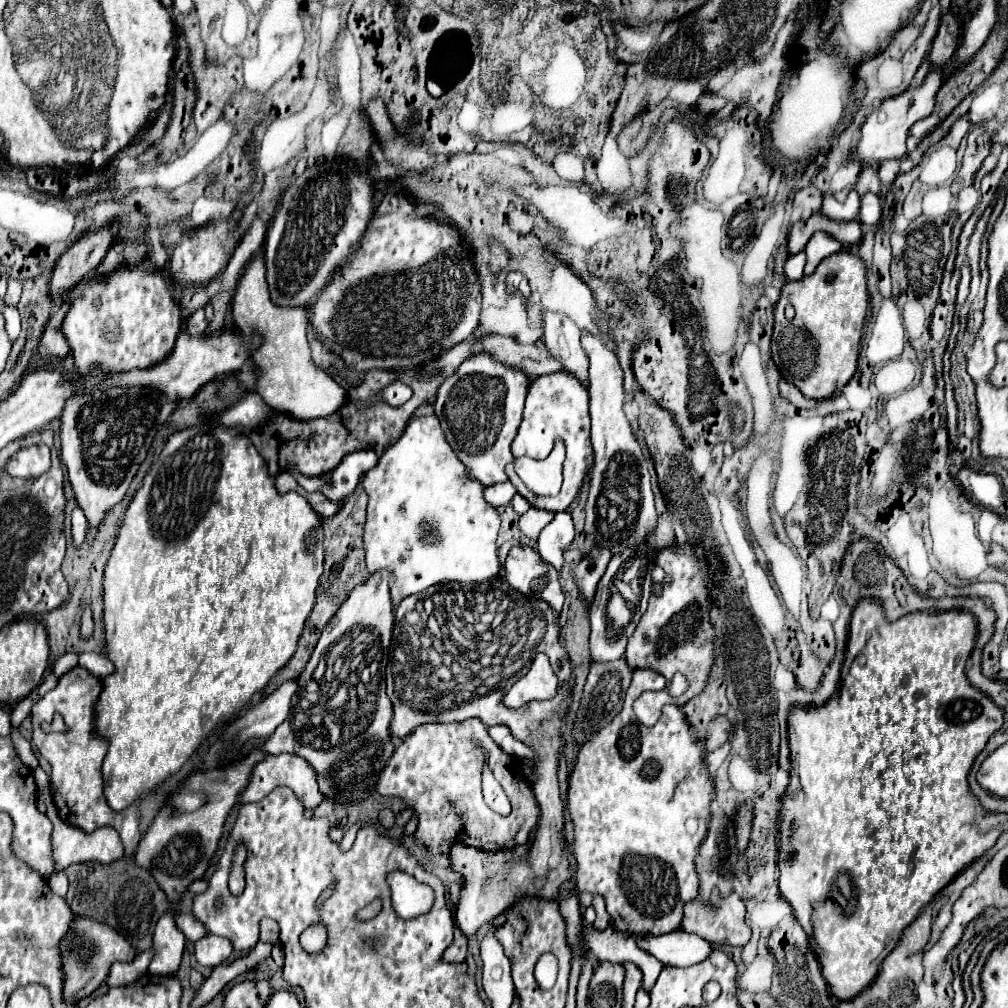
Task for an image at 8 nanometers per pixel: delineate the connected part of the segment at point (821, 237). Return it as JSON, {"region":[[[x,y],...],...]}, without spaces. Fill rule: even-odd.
{"region":[[[816,233],[816,235],[812,235],[812,239],[806,243],[806,249],[804,249],[804,253],[806,253],[804,275],[812,275],[814,269],[816,269],[816,265],[822,259],[838,253],[840,249],[842,249],[842,243],[836,241],[836,239],[832,239],[832,235],[828,235],[828,233]]]}

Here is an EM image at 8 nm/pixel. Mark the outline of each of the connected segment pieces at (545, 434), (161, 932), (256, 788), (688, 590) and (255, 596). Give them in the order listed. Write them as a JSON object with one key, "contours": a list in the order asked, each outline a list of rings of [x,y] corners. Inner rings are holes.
{"contours":[[[[552,373],[538,377],[530,383],[526,403],[524,403],[524,417],[522,425],[518,429],[516,439],[512,441],[512,455],[514,457],[532,457],[532,459],[544,459],[554,449],[556,441],[564,441],[566,447],[566,461],[564,461],[564,483],[558,495],[554,497],[540,497],[530,493],[520,477],[514,473],[514,465],[510,463],[506,467],[510,483],[516,487],[516,491],[536,509],[546,509],[552,513],[566,511],[570,503],[580,493],[580,487],[592,467],[592,447],[590,447],[590,417],[588,417],[588,391],[586,387],[574,379],[574,375],[568,373]]],[[[158,923],[154,929],[154,957],[150,961],[148,971],[152,975],[174,975],[178,971],[182,953],[184,953],[186,937],[176,931],[172,923]]],[[[264,755],[264,759],[254,765],[252,775],[250,775],[250,781],[248,781],[248,785],[244,787],[244,791],[240,793],[238,803],[244,805],[244,803],[262,801],[272,789],[276,789],[276,787],[280,787],[280,785],[290,787],[290,789],[296,793],[296,797],[302,801],[302,805],[304,805],[306,809],[310,809],[310,811],[314,811],[314,809],[320,805],[320,801],[324,799],[324,795],[318,791],[316,771],[314,771],[304,759],[300,759],[300,757],[296,757],[296,755],[290,755],[290,757],[272,757],[272,755]]],[[[676,541],[674,545],[670,547],[664,547],[658,551],[656,555],[656,563],[658,567],[664,569],[664,573],[672,579],[672,581],[662,581],[662,591],[660,593],[652,593],[650,599],[648,599],[648,609],[646,613],[640,617],[640,623],[636,627],[636,631],[632,633],[632,637],[628,639],[628,647],[626,647],[626,663],[630,669],[652,669],[652,671],[658,671],[660,675],[666,677],[666,683],[672,681],[672,675],[676,671],[684,673],[688,677],[688,691],[682,695],[682,697],[672,697],[668,693],[668,687],[662,689],[662,691],[648,691],[648,693],[642,693],[638,699],[636,699],[636,707],[634,707],[634,713],[636,717],[652,727],[658,723],[660,719],[660,711],[664,705],[678,705],[682,707],[688,699],[696,697],[708,683],[708,677],[710,677],[710,671],[712,671],[712,665],[714,665],[714,625],[710,621],[710,607],[716,603],[716,597],[714,597],[714,591],[710,591],[710,585],[712,585],[712,571],[708,569],[708,561],[704,557],[704,553],[700,551],[700,547],[696,547],[696,543],[680,543]]],[[[204,421],[184,431],[174,433],[158,459],[152,463],[142,487],[130,501],[124,521],[120,525],[116,545],[104,569],[104,629],[106,629],[106,653],[116,671],[102,679],[102,693],[96,703],[96,731],[110,741],[108,753],[102,761],[104,795],[114,811],[124,811],[130,803],[150,793],[160,781],[176,773],[188,757],[200,747],[200,743],[218,725],[242,711],[252,695],[276,675],[280,667],[292,657],[296,641],[302,633],[304,621],[314,607],[318,579],[324,563],[324,531],[318,513],[306,497],[298,493],[280,495],[274,485],[274,477],[268,473],[266,463],[260,459],[250,439],[234,427],[224,427],[214,421]]]]}

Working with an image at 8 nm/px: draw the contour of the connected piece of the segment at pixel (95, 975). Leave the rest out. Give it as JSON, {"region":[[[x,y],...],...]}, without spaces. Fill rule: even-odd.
{"region":[[[76,917],[74,919],[74,929],[70,931],[70,937],[66,937],[66,941],[60,945],[62,949],[62,969],[64,969],[64,997],[68,1001],[80,1001],[82,997],[90,995],[108,975],[108,969],[112,963],[122,961],[122,963],[132,963],[136,957],[136,951],[132,949],[132,945],[118,935],[112,927],[92,921],[92,919],[84,919],[84,917]]]}

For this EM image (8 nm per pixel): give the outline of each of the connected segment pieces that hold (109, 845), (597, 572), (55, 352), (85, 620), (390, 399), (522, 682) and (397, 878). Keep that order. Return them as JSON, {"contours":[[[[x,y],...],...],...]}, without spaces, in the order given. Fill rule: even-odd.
{"contours":[[[[44,797],[40,799],[48,807],[48,817],[54,825],[52,831],[52,857],[56,861],[56,873],[63,871],[72,863],[84,863],[86,857],[96,857],[98,863],[112,863],[122,859],[122,843],[114,829],[100,827],[94,833],[84,833],[76,827],[64,823],[56,807]]],[[[592,547],[592,551],[584,557],[584,561],[578,563],[578,567],[572,571],[580,593],[586,597],[586,601],[592,601],[594,593],[596,593],[596,585],[600,581],[600,577],[606,571],[606,565],[610,561],[612,553],[604,547]]],[[[66,299],[62,303],[62,307],[58,309],[58,313],[48,321],[46,329],[44,329],[44,335],[42,335],[42,341],[38,345],[38,353],[42,357],[52,357],[52,359],[64,359],[70,351],[64,335],[62,335],[62,319],[66,315],[70,307],[70,299]]],[[[86,609],[86,611],[84,611],[84,615],[82,615],[80,637],[82,637],[84,641],[88,641],[88,639],[92,637],[92,631],[94,631],[94,623],[92,623],[92,613],[90,613],[90,609]]],[[[392,381],[390,387],[382,389],[382,393],[378,397],[388,405],[402,405],[404,401],[408,401],[412,397],[412,389],[402,381]]],[[[536,655],[530,671],[518,679],[504,695],[504,705],[518,709],[534,699],[554,697],[558,691],[558,675],[552,671],[546,655]]],[[[402,871],[390,873],[388,885],[392,889],[392,907],[402,919],[424,915],[434,905],[434,891]]]]}

